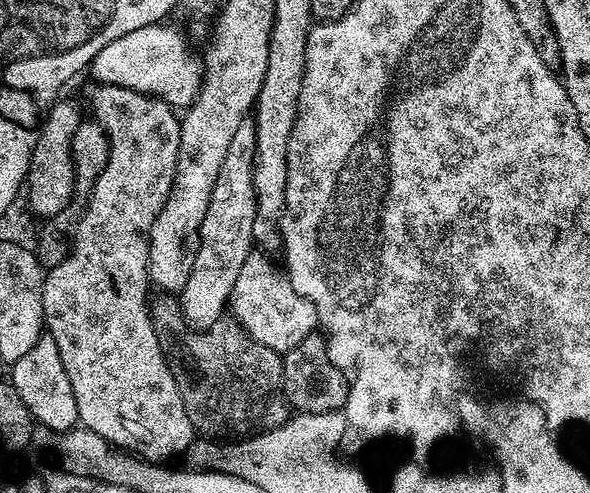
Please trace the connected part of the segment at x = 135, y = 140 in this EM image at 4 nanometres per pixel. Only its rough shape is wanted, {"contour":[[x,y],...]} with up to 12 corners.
{"contour":[[94,83],[104,171],[45,274],[44,325],[79,422],[166,463],[196,440],[160,357],[102,357],[122,229],[170,198],[170,102]]}

